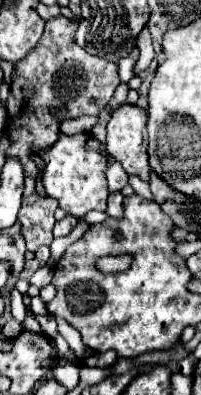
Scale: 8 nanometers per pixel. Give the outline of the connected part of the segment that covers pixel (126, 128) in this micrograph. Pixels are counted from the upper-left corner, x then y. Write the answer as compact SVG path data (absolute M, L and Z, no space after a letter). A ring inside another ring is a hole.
M132 104L118 106L108 122L106 148L122 164L126 174L136 174L148 182L150 166L146 146L146 110Z

